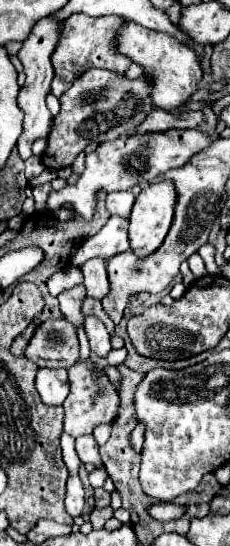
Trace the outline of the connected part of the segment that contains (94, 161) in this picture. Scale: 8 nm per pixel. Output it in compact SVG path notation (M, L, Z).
M168 130L168 132L144 132L132 136L120 136L112 142L102 142L96 152L86 156L86 170L78 178L74 186L66 186L58 192L52 192L48 198L48 208L62 206L70 202L74 206L74 214L92 220L96 212L96 196L100 190L116 192L116 190L130 190L132 186L148 184L156 176L184 166L194 154L212 146L212 136L202 130Z

